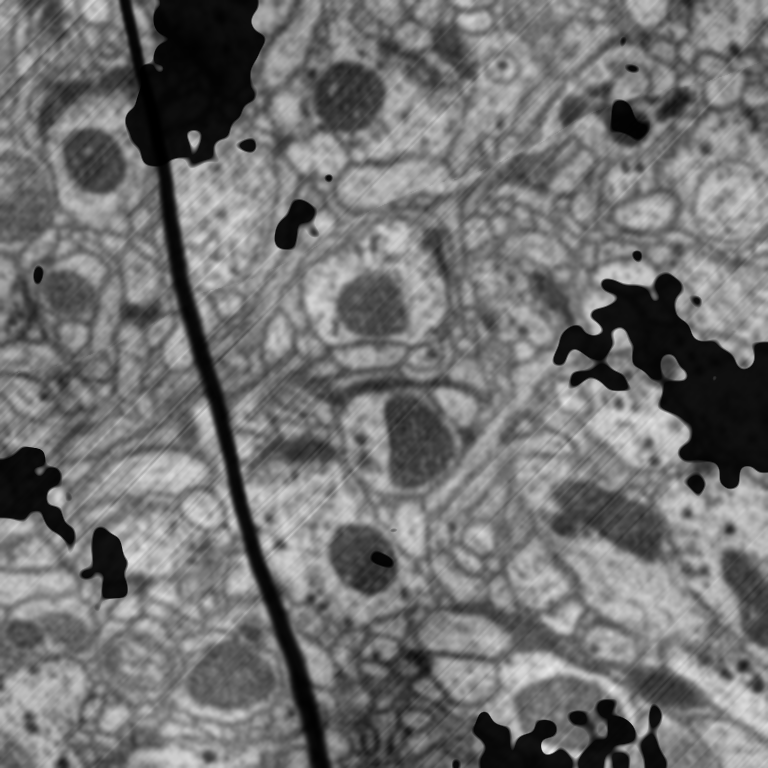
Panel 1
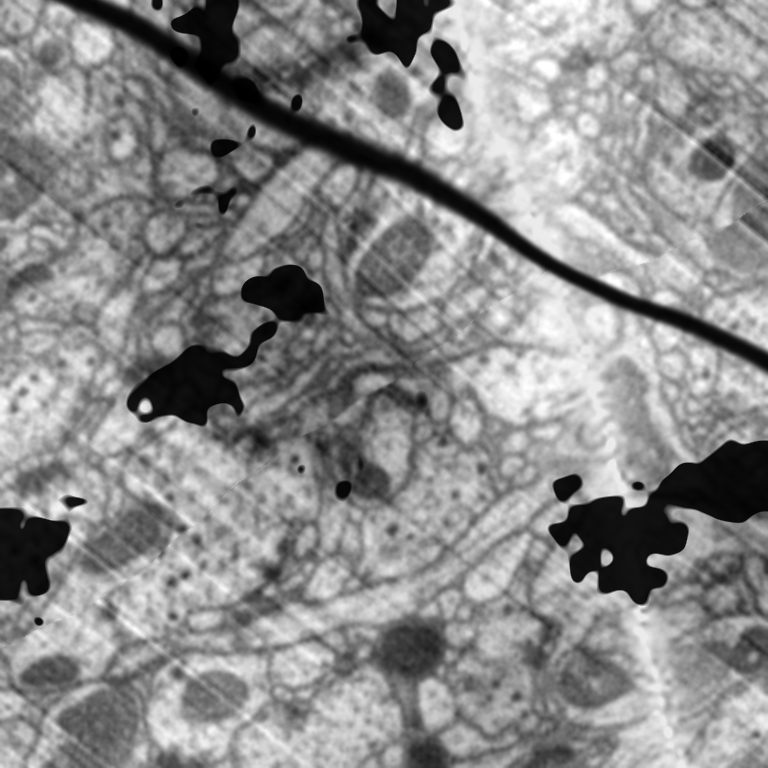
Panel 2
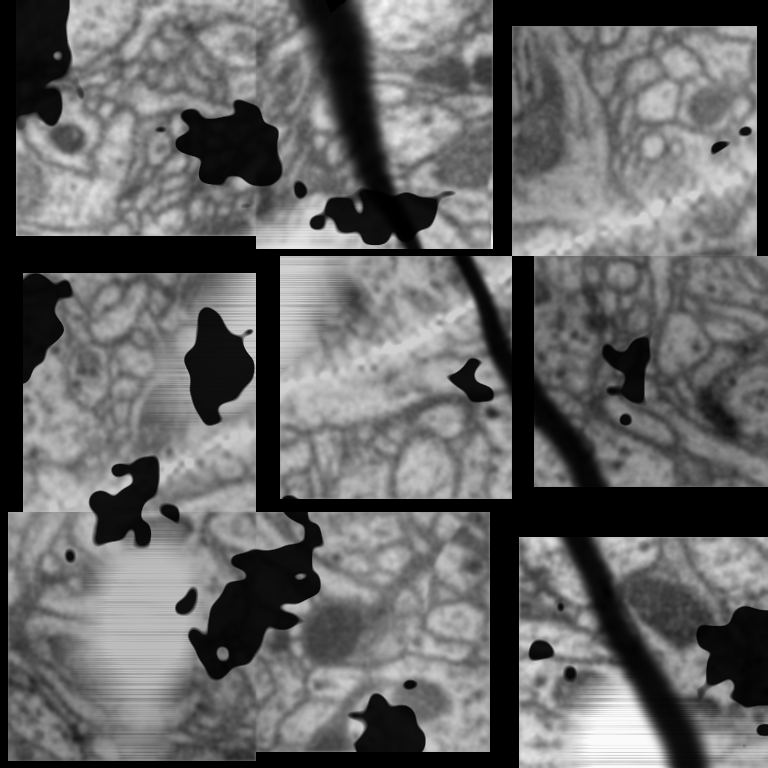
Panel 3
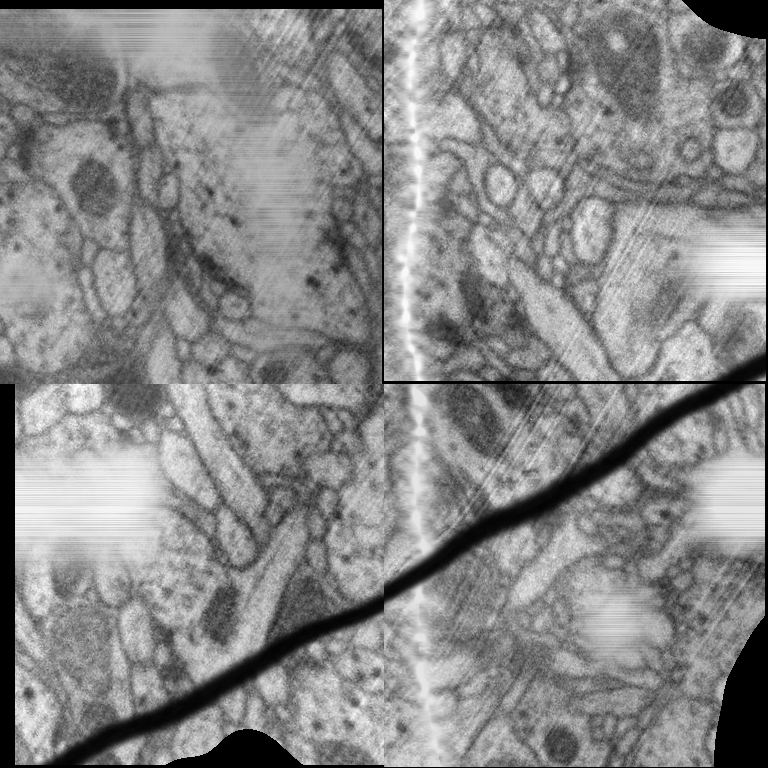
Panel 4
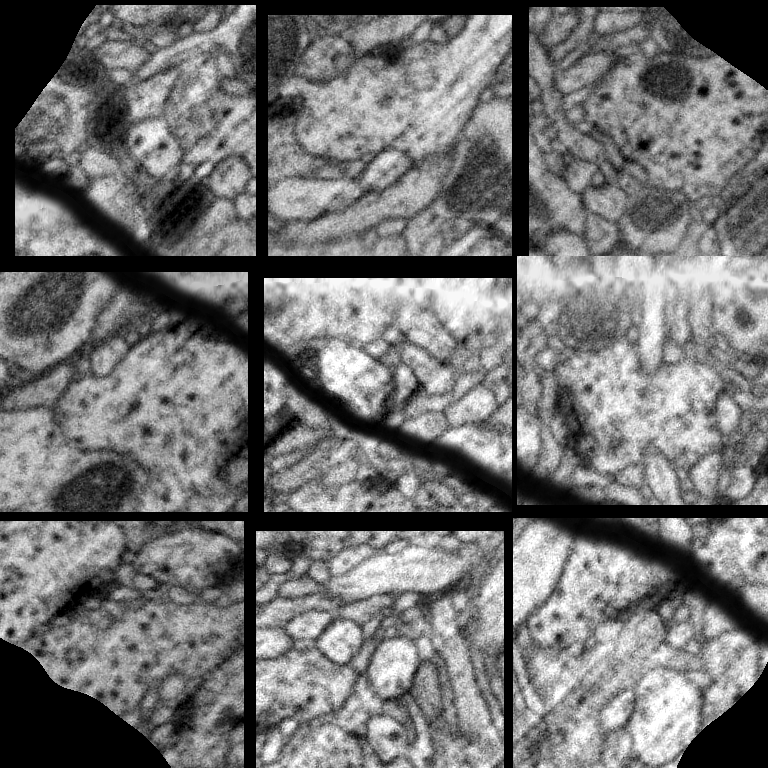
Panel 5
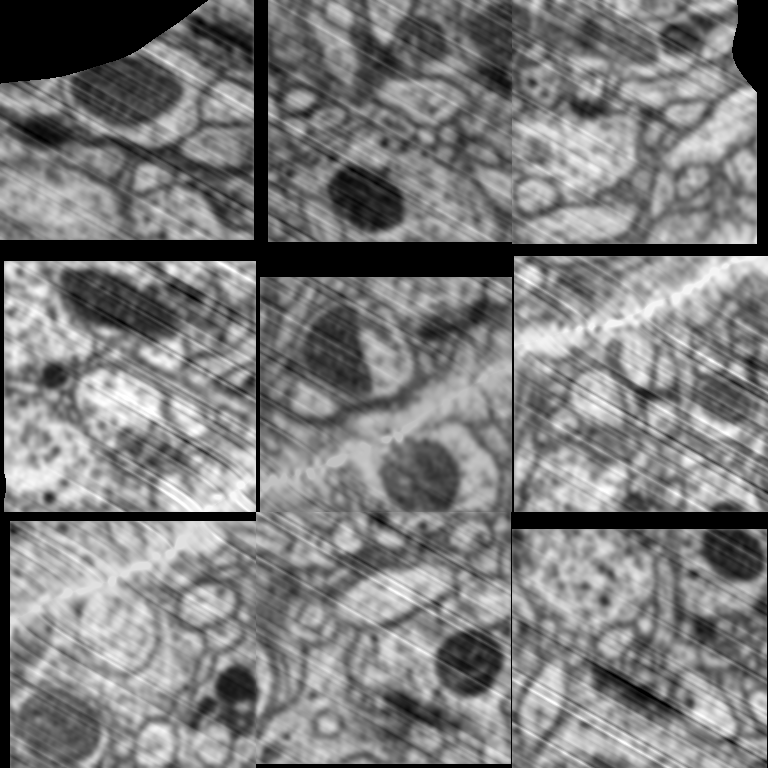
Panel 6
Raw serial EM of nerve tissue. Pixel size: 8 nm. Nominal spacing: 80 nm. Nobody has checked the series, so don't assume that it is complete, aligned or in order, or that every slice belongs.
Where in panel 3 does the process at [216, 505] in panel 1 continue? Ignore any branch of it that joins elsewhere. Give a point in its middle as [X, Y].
[233, 528]

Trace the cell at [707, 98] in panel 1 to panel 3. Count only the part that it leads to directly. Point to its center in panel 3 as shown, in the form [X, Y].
[657, 104]

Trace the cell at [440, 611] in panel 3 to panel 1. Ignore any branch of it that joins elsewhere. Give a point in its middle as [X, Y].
[469, 681]

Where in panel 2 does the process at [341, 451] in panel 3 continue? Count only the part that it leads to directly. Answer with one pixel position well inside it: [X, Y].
[467, 423]

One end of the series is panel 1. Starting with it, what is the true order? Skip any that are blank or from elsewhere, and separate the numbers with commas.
1, 6, 5, 2, 4, 3

